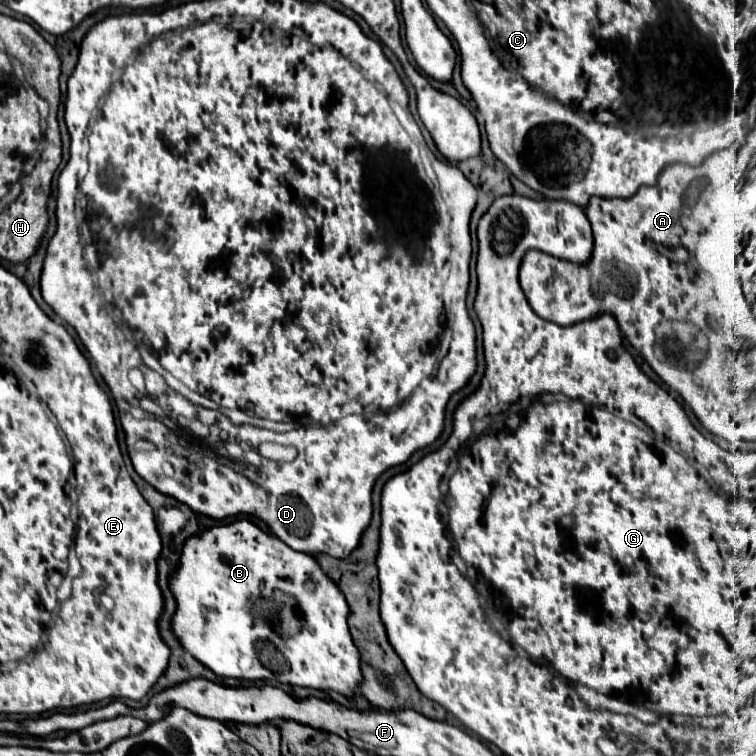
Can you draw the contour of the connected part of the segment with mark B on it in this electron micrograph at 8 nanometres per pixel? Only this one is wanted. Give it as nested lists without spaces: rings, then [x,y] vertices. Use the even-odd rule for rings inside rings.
[[[238,520],[234,524],[228,524],[228,526],[216,526],[216,528],[210,528],[206,530],[204,534],[200,536],[194,536],[194,538],[188,538],[188,542],[184,544],[184,560],[180,560],[178,568],[176,568],[176,576],[172,576],[172,592],[176,596],[176,602],[178,602],[178,608],[176,608],[176,614],[174,614],[174,620],[172,620],[172,628],[176,632],[176,636],[180,636],[180,642],[182,646],[198,660],[202,662],[206,668],[210,668],[212,672],[218,674],[218,676],[224,676],[224,678],[244,678],[244,680],[280,680],[284,684],[296,684],[296,686],[304,686],[304,688],[316,688],[316,690],[324,690],[324,692],[340,692],[344,696],[352,696],[356,690],[358,690],[358,684],[362,680],[360,676],[360,654],[356,652],[356,646],[352,644],[352,636],[348,632],[348,624],[346,624],[346,618],[348,618],[348,604],[344,600],[344,596],[340,594],[340,590],[336,590],[336,586],[332,584],[332,580],[328,580],[328,576],[324,576],[324,572],[320,572],[316,560],[312,556],[304,556],[302,552],[294,552],[292,548],[288,548],[280,538],[272,536],[272,534],[266,534],[262,532],[258,526],[254,526],[252,522],[248,520]],[[274,590],[280,590],[288,596],[292,596],[296,600],[296,606],[300,608],[302,612],[302,626],[300,630],[296,632],[296,636],[282,636],[274,630],[274,626],[268,622],[268,620],[258,620],[254,614],[252,614],[252,604],[256,598],[272,598]],[[262,642],[268,642],[268,648],[262,648]],[[238,646],[242,648],[244,646],[244,654],[238,654]],[[236,656],[244,656],[242,658],[242,664],[236,664]]]

